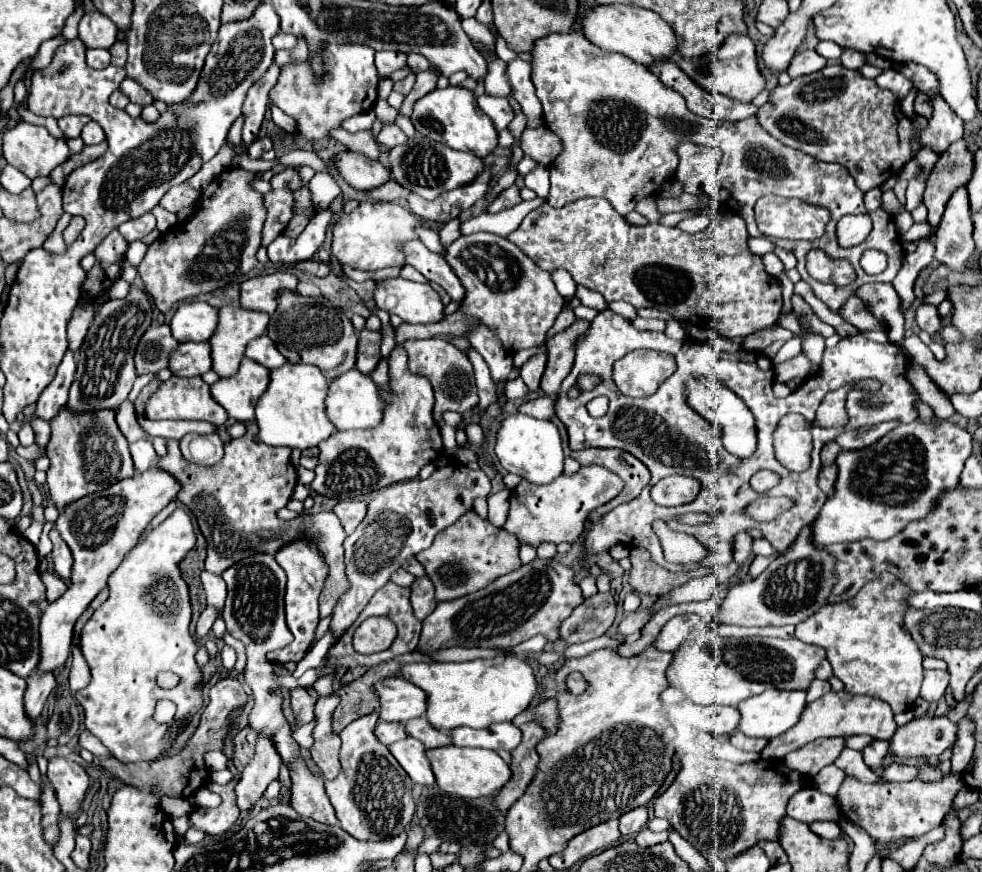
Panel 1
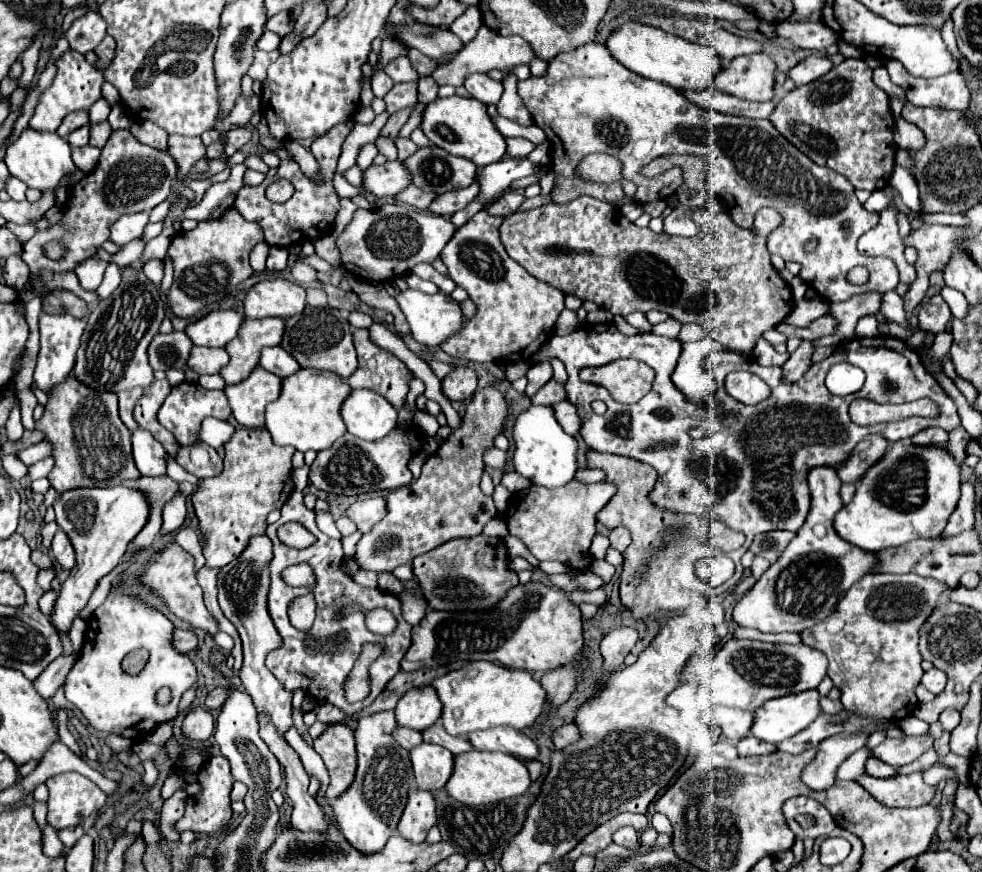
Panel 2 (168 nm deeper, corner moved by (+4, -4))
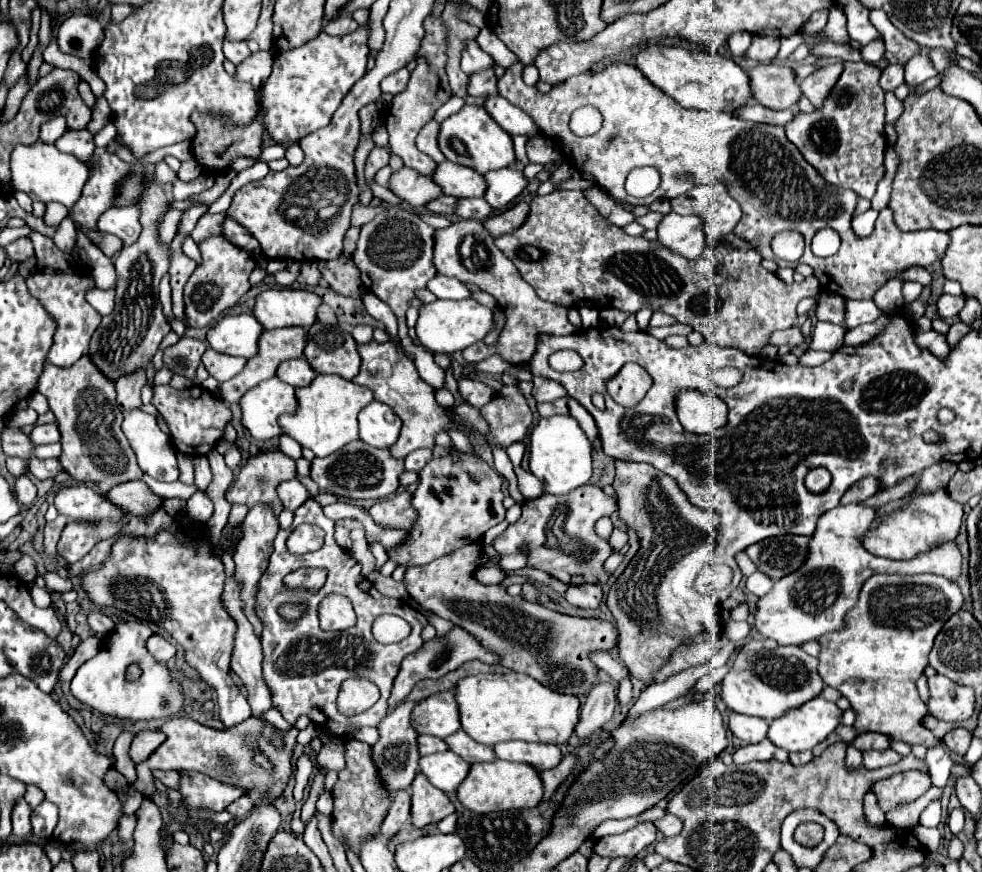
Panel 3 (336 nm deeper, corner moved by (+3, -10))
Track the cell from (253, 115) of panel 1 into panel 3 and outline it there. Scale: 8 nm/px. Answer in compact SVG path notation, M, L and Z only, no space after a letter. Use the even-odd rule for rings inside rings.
M225 39L225 43L223 43L223 53L225 53L225 57L227 57L229 61L233 61L235 65L239 65L243 59L247 59L247 57L251 55L251 51L249 51L249 47L247 47L245 41L233 43L233 41L229 41L229 39Z

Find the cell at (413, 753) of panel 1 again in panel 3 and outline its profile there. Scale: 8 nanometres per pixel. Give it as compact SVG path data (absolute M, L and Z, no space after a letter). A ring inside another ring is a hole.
M453 751L433 753L419 759L419 771L423 771L423 775L427 775L427 779L445 793L457 791L457 787L469 775L469 767L471 763L467 763Z

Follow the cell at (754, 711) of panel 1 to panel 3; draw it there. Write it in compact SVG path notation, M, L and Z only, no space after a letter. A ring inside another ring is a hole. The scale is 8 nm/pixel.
M815 697L815 699L811 699L811 703L805 703L805 707L789 711L787 715L771 721L767 737L771 739L771 743L775 743L777 747L781 747L789 753L807 751L807 749L813 749L815 745L823 743L837 729L837 725L841 723L841 715L843 715L843 711L835 703L831 703L823 697Z

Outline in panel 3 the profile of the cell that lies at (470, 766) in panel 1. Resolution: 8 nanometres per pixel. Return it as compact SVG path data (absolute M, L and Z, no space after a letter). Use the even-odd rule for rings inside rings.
M495 759L491 763L477 763L471 767L471 775L457 789L457 799L473 813L531 809L543 799L543 781L539 771L533 769L531 765Z

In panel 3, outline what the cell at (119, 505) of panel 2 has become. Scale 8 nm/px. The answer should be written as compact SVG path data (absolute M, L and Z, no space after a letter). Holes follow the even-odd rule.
M85 483L61 487L55 493L55 507L61 515L73 519L119 519L121 511L107 503L107 499L101 497L101 493Z

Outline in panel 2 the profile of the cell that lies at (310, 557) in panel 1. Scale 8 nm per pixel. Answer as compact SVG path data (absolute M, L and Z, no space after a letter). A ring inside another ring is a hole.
M294 491L290 495L290 499L284 503L284 507L280 509L282 511L282 517L268 525L268 531L266 535L272 539L274 543L274 559L270 561L270 573L272 573L272 585L270 585L270 597L268 597L268 605L270 605L270 615L274 619L274 625L282 637L282 647L272 651L268 657L266 657L266 667L282 681L282 685L288 689L288 691L294 691L294 689L304 689L306 695L318 699L318 701L328 701L336 707L340 707L342 711L346 713L356 713L360 709L364 709L366 705L370 705L378 693L382 693L382 689L386 687L386 683L400 671L400 661L404 657L404 653L408 651L410 647L410 631L412 627L402 619L400 615L400 601L396 595L392 593L386 593L386 591L380 591L380 589L362 589L360 585L356 585L356 581L352 581L350 577L344 575L342 571L342 545L340 541L336 539L330 539L328 535L324 535L316 523L314 523L314 511L306 509L302 505L302 493L300 491ZM290 521L296 521L300 523L304 529L308 529L310 533L314 533L316 541L314 545L306 547L306 549L294 549L294 547L288 547L284 545L276 531L280 525L284 523L290 523ZM296 563L308 563L312 569L314 569L314 577L316 577L316 585L314 589L308 589L308 587L292 587L288 585L284 579L282 579L282 571L290 565L296 565ZM306 593L314 593L316 597L316 621L314 625L310 627L310 631L302 633L302 631L296 631L290 623L288 623L288 603L298 597L298 595L306 595ZM344 601L346 605L350 605L352 601L358 601L364 605L364 609L372 611L372 609L388 609L394 613L396 621L398 621L398 627L394 629L392 635L384 637L384 635L376 635L372 631L366 629L366 615L364 613L354 613L346 619L338 619L338 605L342 603L342 609L344 609ZM364 643L382 643L384 645L384 653L380 655L378 661L374 661L370 665L370 695L362 701L356 701L356 703L348 703L346 701L346 693L344 693L344 683L352 671L352 665L360 653L360 647Z

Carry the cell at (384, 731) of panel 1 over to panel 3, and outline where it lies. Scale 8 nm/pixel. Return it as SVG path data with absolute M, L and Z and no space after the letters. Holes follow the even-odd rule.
M419 735L419 753L421 755L431 755L431 753L439 753L439 751L447 751L447 743L439 737L431 737L431 735Z

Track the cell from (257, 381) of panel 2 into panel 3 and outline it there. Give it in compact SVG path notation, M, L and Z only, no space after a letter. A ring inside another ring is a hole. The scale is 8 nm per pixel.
M273 377L253 389L249 389L241 399L243 425L253 439L273 439L283 435L279 427L279 417L297 411L295 387Z

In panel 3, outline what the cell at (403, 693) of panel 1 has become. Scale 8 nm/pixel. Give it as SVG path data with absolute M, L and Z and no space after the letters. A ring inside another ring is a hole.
M443 691L431 699L423 699L415 707L415 729L439 739L445 739L461 729L459 705L453 691Z

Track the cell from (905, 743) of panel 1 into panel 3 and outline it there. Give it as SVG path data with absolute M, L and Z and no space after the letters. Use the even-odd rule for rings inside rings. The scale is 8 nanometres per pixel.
M893 749L887 751L863 751L863 767L865 769L879 769L885 765L895 765L901 761L901 755Z

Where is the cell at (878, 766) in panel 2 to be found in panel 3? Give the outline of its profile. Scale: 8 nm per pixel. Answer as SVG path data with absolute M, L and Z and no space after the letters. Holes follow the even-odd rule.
M903 771L893 777L881 779L875 783L873 793L877 797L879 807L887 813L897 805L913 803L921 795L929 791L929 773L927 771Z

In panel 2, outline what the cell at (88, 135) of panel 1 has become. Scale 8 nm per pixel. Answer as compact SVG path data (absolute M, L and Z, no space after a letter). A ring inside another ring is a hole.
M84 125L82 129L76 129L74 133L68 135L68 143L72 147L84 147L88 145L88 139L90 139L90 125Z

